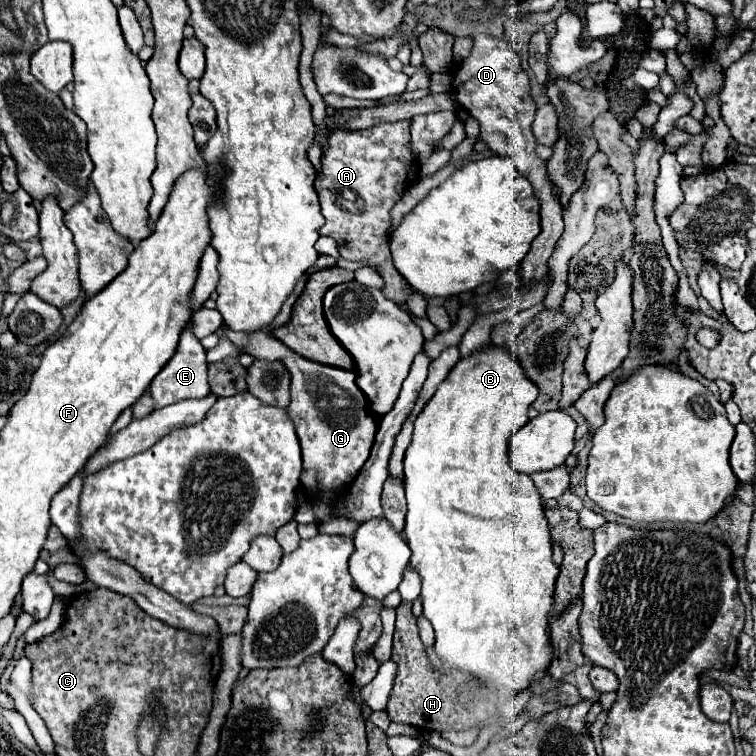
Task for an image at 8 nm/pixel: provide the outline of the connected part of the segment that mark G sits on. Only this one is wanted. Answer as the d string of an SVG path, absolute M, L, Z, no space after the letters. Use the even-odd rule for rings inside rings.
M222 328L222 332L236 346L242 346L246 354L262 360L282 360L286 364L288 372L292 374L292 400L288 412L292 422L296 424L296 434L302 446L304 460L300 484L308 492L318 492L322 504L338 510L340 498L346 494L346 488L354 482L370 456L374 436L380 424L380 418L370 412L370 402L366 400L364 392L360 392L360 388L356 386L356 374L342 368L314 364L262 330L254 334L242 334L232 332L230 328Z

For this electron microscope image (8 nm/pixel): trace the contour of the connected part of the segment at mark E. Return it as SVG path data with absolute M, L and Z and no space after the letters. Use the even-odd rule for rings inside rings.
M192 320L186 324L186 328L180 334L180 342L178 348L174 352L174 356L168 360L168 364L160 370L160 374L152 380L150 384L150 396L154 400L154 408L164 408L166 404L174 404L186 398L204 398L210 394L210 386L206 380L206 350L202 348L200 340L194 336L192 332Z

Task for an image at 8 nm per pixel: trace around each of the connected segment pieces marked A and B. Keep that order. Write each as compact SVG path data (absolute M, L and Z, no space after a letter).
M400 120L362 132L330 132L328 144L322 148L322 168L314 182L322 216L326 218L320 236L334 238L344 260L368 262L384 278L382 294L400 306L406 304L414 290L392 266L388 230L392 226L390 210L402 198L404 190L418 182L418 164L404 150L404 144L410 142L410 124L412 120Z
M488 346L480 352L470 354L468 358L460 358L458 364L450 370L448 378L438 386L436 394L430 398L426 408L416 418L412 442L404 454L404 488L408 500L404 536L412 550L410 566L422 578L420 600L424 606L424 616L430 620L436 632L434 650L440 656L446 672L454 672L454 670L466 672L476 680L484 682L484 686L496 692L498 698L506 698L514 692L522 692L530 686L536 686L540 682L540 678L536 676L546 674L546 668L550 666L554 654L554 648L550 644L550 604L554 604L554 580L558 578L558 566L552 562L552 540L544 516L542 496L534 488L530 476L510 468L510 460L508 460L510 436L528 422L528 408L536 400L536 396L538 396L538 386L526 378L524 370L516 362L516 358L508 352L508 348Z

